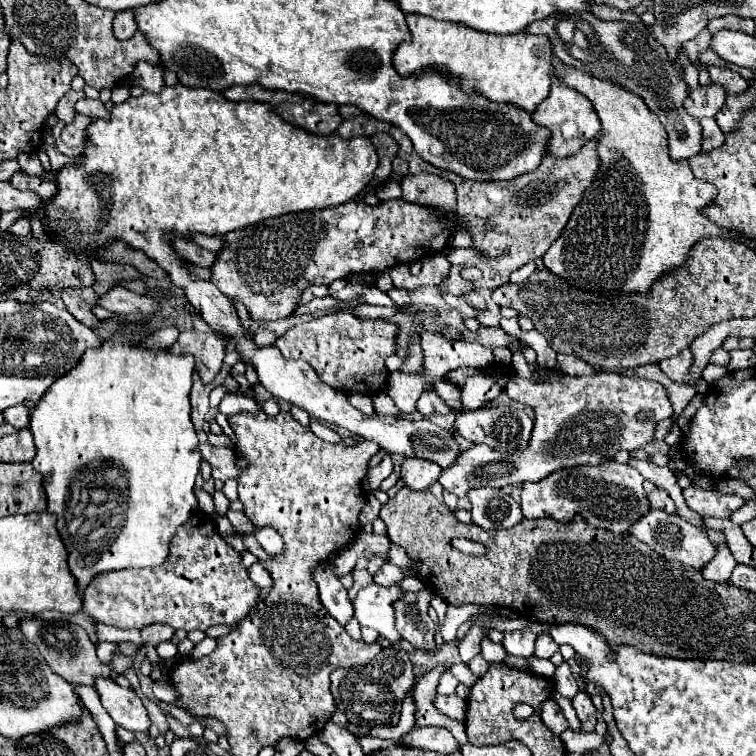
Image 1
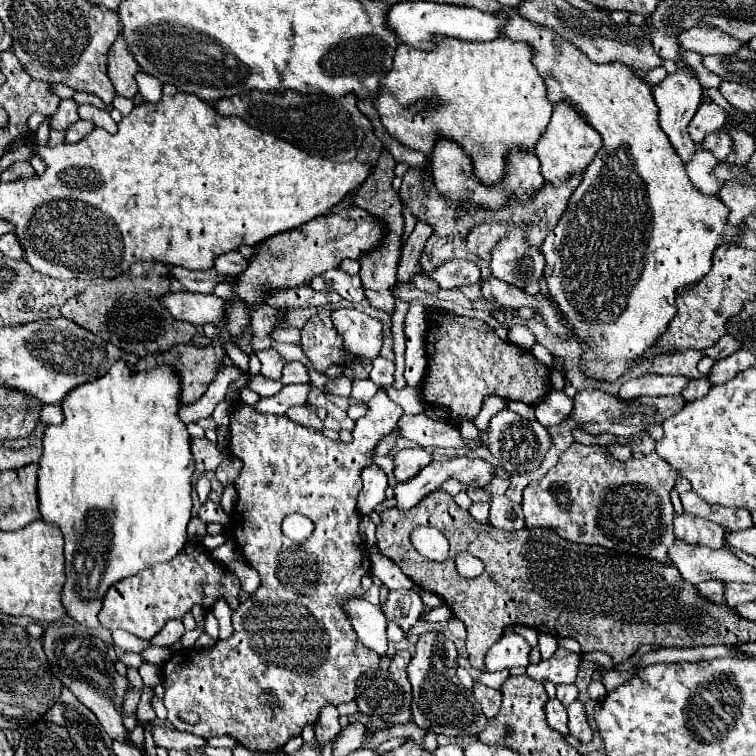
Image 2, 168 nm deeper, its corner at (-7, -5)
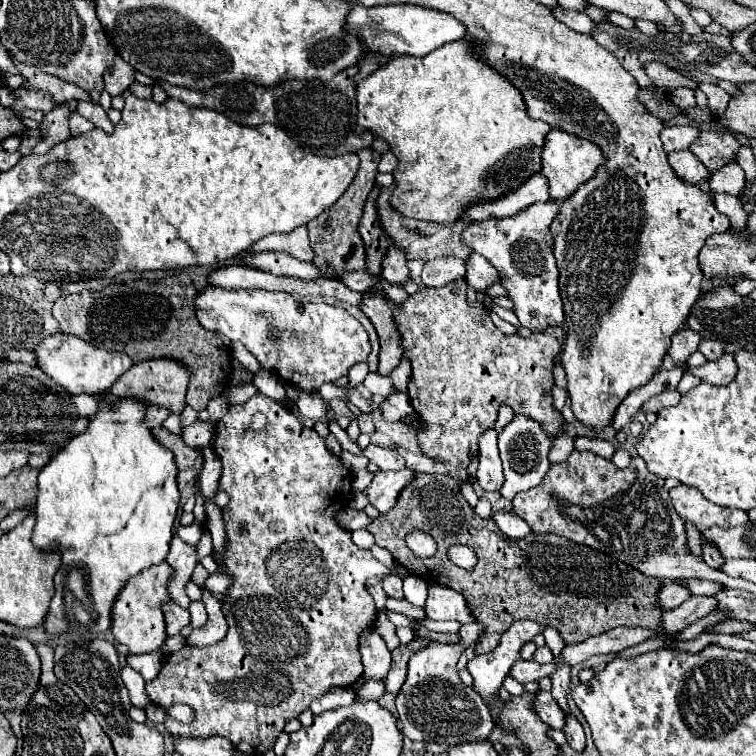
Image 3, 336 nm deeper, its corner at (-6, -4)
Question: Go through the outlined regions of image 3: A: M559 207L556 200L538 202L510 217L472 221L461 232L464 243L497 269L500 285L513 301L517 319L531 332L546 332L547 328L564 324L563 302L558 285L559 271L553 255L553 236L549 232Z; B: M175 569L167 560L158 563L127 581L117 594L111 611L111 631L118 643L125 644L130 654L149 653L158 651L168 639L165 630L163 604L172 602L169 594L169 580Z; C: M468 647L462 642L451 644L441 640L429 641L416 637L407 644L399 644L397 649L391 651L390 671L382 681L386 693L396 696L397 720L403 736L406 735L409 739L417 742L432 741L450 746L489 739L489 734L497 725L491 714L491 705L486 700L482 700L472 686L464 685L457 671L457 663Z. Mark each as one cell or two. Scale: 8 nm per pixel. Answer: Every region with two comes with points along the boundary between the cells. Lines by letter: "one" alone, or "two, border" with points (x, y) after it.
A: one
B: one
C: two, border (429, 641), (424, 647), (420, 647), (409, 657), (406, 677), (396, 696)

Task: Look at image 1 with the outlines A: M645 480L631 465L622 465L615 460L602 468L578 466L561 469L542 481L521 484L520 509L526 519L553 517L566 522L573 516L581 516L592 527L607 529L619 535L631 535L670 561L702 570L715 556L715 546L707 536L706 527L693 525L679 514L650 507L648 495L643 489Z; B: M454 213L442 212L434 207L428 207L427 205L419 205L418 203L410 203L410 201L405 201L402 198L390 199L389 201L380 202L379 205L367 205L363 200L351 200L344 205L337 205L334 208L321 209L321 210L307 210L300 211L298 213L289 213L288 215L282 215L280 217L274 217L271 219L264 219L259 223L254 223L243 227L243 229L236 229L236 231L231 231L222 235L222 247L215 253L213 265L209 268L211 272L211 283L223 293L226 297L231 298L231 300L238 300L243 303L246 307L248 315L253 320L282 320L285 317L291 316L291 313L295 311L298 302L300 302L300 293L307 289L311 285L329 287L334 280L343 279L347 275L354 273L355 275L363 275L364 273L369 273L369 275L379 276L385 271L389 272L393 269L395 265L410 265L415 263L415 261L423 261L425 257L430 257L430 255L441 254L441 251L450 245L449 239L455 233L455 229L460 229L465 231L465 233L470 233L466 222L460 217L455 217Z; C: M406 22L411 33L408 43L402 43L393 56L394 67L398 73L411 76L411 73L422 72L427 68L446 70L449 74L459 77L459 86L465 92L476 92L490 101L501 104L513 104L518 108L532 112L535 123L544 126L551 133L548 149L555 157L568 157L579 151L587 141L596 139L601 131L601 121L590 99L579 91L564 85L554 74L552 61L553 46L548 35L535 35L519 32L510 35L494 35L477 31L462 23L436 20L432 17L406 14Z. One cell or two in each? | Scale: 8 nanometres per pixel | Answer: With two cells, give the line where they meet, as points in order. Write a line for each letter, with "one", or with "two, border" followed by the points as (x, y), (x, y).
A: two, border (650, 508), (630, 523), (627, 529), (628, 533)
B: one
C: two, border (553, 73), (548, 94), (532, 112)

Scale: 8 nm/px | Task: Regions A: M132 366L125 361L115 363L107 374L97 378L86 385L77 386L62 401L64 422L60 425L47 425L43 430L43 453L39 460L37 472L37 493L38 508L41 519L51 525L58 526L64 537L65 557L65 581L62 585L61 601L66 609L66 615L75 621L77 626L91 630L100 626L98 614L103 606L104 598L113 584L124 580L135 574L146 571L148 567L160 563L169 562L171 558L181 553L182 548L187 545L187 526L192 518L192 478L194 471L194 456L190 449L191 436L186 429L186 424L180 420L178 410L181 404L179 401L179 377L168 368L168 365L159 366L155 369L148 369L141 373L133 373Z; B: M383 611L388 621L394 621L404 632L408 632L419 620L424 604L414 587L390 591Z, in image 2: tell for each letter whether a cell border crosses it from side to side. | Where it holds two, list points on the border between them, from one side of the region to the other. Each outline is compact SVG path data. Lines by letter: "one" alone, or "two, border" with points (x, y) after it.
A: one
B: one

